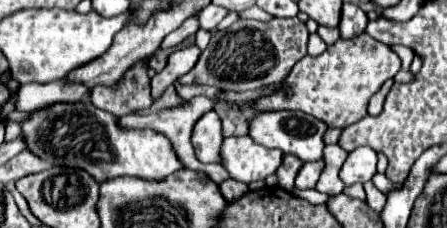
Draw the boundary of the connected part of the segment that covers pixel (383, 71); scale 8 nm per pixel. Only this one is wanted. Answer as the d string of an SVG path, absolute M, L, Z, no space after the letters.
M360 34L350 42L338 38L332 46L326 48L324 54L316 58L306 56L302 58L302 62L294 66L294 70L284 80L290 86L288 92L274 92L268 98L262 98L256 104L246 104L246 106L228 106L224 102L218 102L214 110L222 120L224 136L246 136L248 120L256 114L256 110L302 110L322 120L328 128L342 130L368 114L366 112L368 100L380 90L380 86L388 78L396 76L400 64L402 62L398 54L392 52L390 46L374 40L368 34Z

